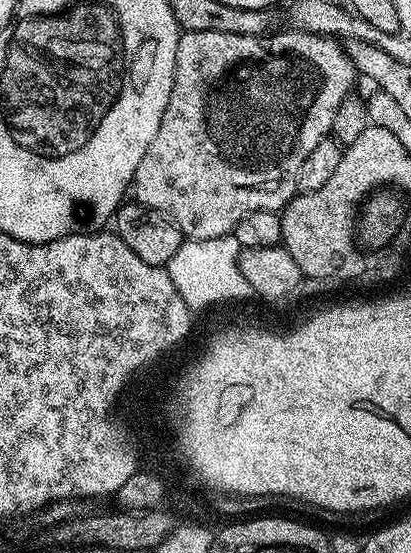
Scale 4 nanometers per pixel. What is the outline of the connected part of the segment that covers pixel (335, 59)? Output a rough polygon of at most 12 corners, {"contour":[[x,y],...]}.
{"contour":[[181,34],[140,204],[275,213],[354,92],[334,38]]}

